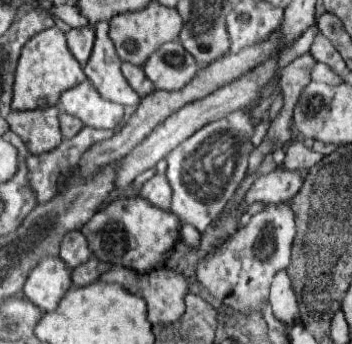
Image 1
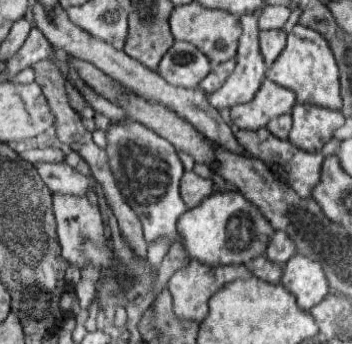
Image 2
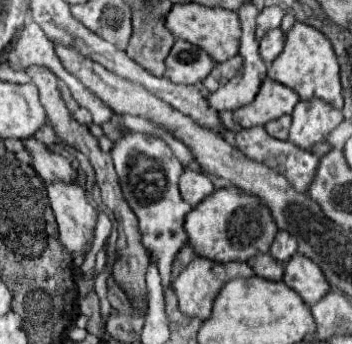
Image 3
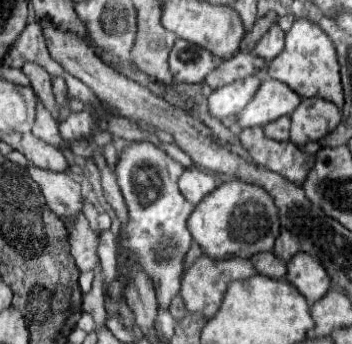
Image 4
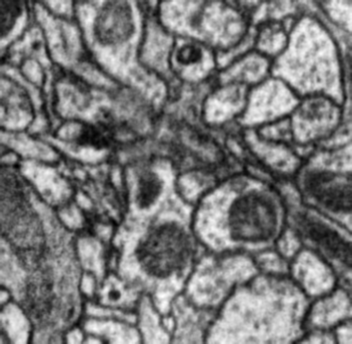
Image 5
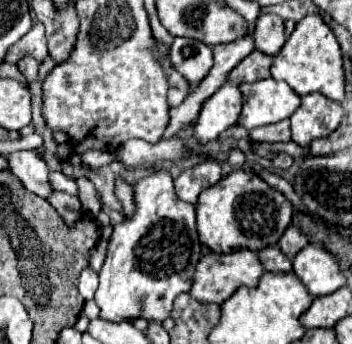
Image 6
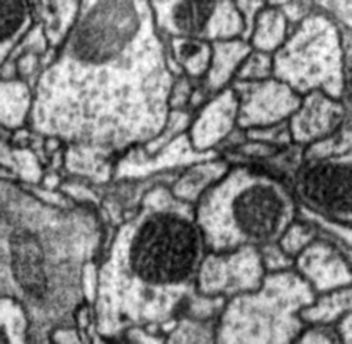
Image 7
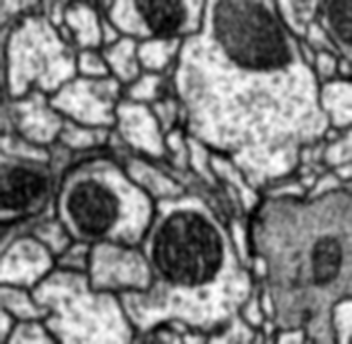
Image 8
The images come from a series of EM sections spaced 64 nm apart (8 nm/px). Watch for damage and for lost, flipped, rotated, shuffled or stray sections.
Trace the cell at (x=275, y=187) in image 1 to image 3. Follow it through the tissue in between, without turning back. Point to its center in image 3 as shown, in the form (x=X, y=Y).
(x=50, y=167)

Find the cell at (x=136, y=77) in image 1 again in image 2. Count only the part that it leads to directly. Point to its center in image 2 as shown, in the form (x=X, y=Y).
(x=212, y=83)

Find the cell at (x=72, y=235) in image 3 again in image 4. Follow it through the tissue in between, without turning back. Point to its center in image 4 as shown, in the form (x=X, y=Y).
(x=63, y=195)

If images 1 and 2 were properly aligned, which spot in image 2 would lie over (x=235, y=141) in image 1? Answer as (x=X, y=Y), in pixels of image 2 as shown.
(x=116, y=141)

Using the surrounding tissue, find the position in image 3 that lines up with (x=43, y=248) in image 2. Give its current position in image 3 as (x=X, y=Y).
(x=43, y=248)

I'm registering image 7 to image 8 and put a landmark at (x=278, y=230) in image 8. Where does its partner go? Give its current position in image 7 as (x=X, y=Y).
(x=73, y=230)

